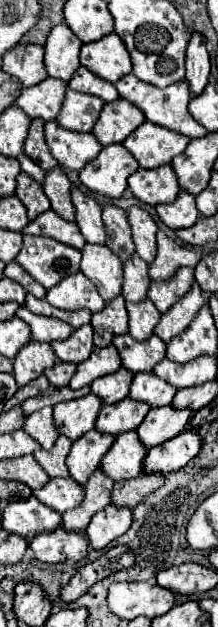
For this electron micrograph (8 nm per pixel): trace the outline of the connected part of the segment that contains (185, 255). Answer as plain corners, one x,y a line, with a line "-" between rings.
158,230
156,234
156,244
156,258
148,266
148,274
152,280
168,280
180,266
194,268
198,264
198,258
190,248
180,246
162,230

